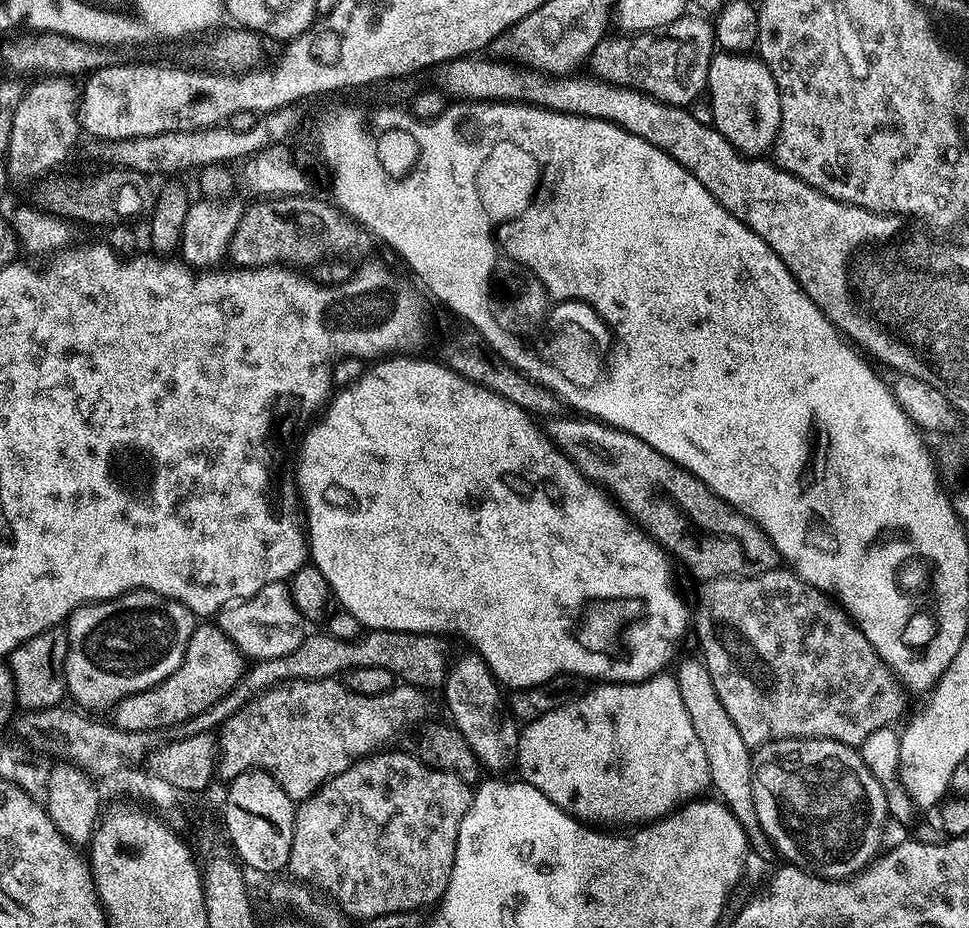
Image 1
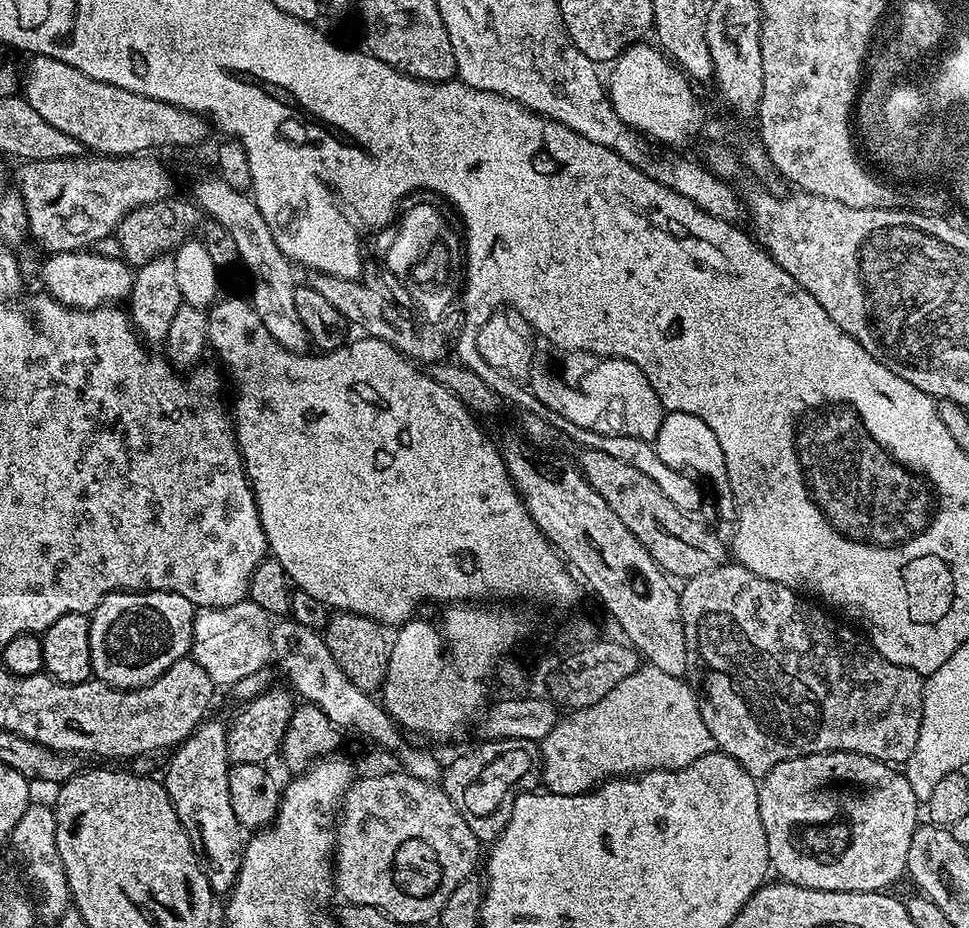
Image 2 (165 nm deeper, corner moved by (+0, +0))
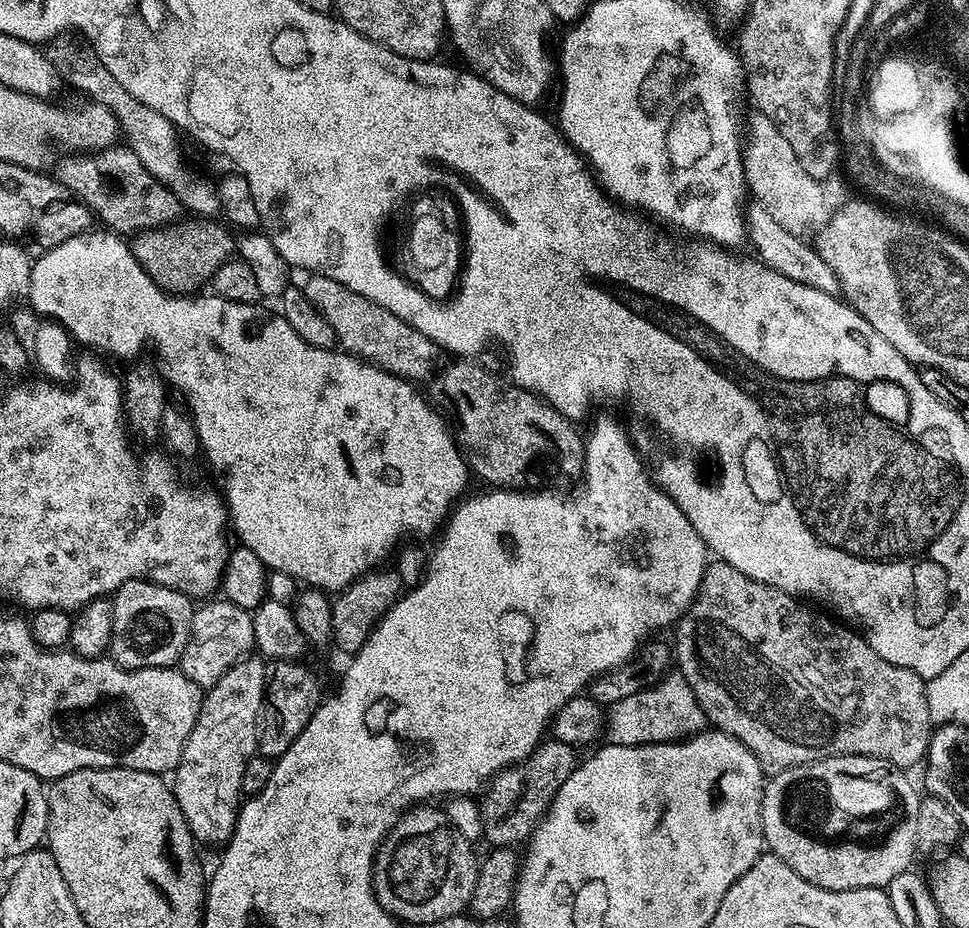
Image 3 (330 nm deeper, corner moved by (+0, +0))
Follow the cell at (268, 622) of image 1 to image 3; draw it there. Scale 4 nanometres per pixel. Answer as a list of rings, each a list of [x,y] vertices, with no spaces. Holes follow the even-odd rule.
[[[217,598],[209,599],[195,609],[192,614],[192,629],[188,641],[181,654],[178,667],[181,672],[190,678],[200,688],[212,688],[226,674],[226,670],[240,659],[243,659],[255,645],[254,626],[252,625],[251,611],[234,606],[228,600]]]

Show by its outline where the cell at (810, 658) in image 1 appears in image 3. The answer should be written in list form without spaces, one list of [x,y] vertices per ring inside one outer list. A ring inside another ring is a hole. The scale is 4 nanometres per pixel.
[[[716,558],[708,565],[704,578],[700,583],[700,591],[696,593],[688,611],[680,617],[675,625],[674,664],[679,675],[686,678],[690,690],[698,698],[704,711],[705,721],[715,731],[730,734],[735,740],[740,740],[758,758],[760,769],[769,777],[788,768],[797,768],[822,758],[831,756],[873,756],[888,760],[902,769],[911,769],[911,764],[919,765],[927,757],[928,742],[932,738],[934,725],[930,718],[930,706],[926,702],[927,683],[914,670],[906,670],[906,666],[894,666],[894,662],[886,662],[886,658],[874,654],[874,650],[865,641],[859,631],[853,630],[847,623],[837,622],[831,615],[809,606],[803,599],[794,597],[788,592],[778,590],[769,584],[758,582],[742,570],[734,570],[725,560]]]

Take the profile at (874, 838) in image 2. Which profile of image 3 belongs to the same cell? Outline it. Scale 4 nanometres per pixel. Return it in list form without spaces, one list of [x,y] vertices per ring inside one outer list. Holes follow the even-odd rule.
[[[831,756],[815,760],[809,764],[803,764],[797,768],[788,768],[785,772],[771,777],[764,785],[764,797],[762,798],[762,830],[764,831],[764,843],[771,855],[782,858],[794,874],[806,878],[814,886],[822,886],[826,890],[854,890],[855,888],[883,888],[887,889],[888,883],[898,874],[909,871],[913,867],[912,859],[918,849],[918,810],[922,799],[921,793],[916,793],[914,785],[908,781],[909,773],[896,764],[882,758],[873,756]]]

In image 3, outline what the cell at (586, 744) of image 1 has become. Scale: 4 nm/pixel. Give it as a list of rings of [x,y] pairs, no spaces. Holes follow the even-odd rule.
[[[669,674],[630,698],[622,698],[606,712],[606,736],[613,744],[667,744],[705,731],[704,711],[686,678]]]

